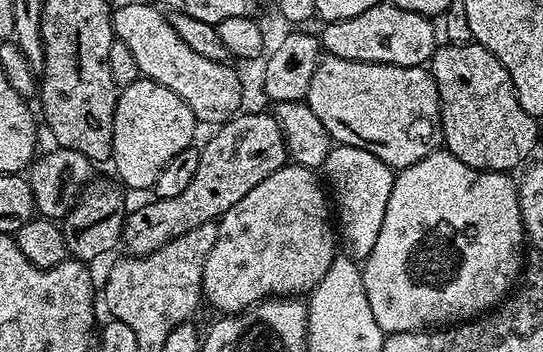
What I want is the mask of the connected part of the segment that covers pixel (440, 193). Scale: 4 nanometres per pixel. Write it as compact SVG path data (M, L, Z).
M446 150L431 152L422 162L395 173L378 242L362 264L366 298L370 298L374 322L385 334L455 326L485 315L509 295L526 263L520 194L512 178L507 172L483 172L466 166Z

